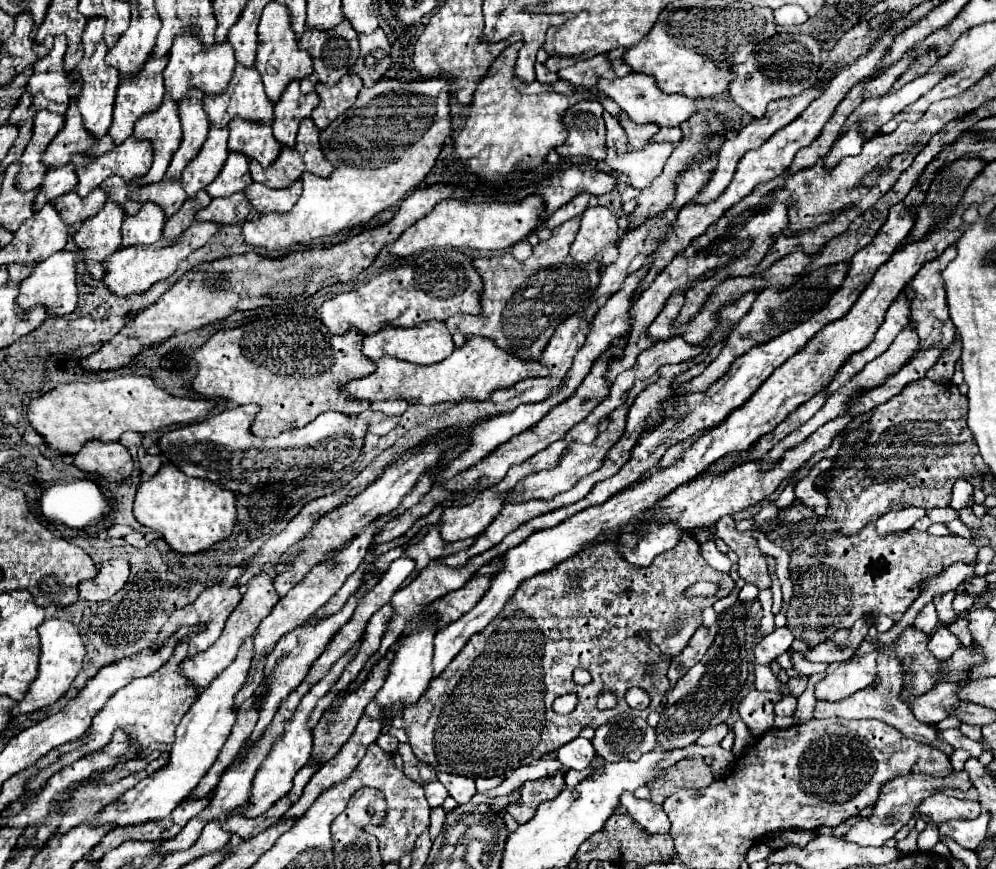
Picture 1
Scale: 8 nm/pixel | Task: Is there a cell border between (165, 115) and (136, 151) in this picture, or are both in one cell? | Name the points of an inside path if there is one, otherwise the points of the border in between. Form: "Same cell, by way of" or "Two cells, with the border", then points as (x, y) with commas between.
Two cells, with the border (133, 137), (139, 141), (147, 140), (151, 142), (153, 150), (151, 168), (145, 176), (140, 178)

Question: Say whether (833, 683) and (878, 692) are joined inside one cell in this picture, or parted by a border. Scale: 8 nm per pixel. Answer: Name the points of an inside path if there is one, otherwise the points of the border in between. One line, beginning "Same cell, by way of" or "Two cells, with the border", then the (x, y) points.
Two cells, with the border (818, 701), (841, 702), (853, 696), (857, 691), (869, 688), (878, 675), (878, 651), (876, 651)

